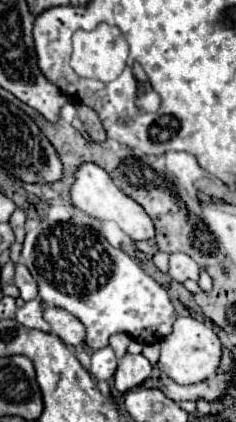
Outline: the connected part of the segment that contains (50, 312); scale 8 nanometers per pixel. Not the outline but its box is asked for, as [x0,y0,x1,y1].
[43,308,85,346]

